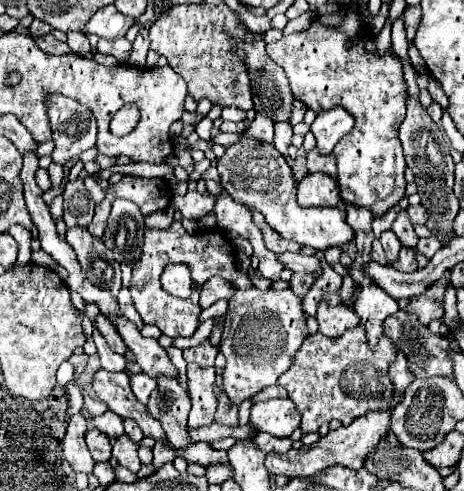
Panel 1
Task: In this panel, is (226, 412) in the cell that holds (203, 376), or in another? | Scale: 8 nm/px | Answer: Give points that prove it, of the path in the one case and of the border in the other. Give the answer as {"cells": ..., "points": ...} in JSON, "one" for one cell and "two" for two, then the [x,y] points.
{"cells":"two","points":[[213,422],[213,416],[216,414],[218,404],[217,395],[213,390],[213,388],[216,386]]}

